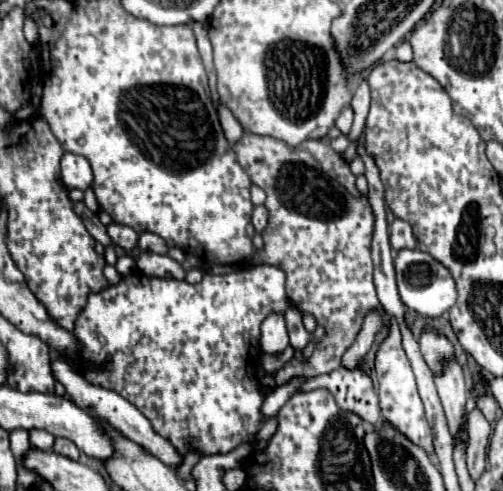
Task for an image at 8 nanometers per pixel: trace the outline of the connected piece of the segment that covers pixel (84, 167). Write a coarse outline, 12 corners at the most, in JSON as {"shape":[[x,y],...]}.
{"shape":[[64,153],[62,181],[86,191],[94,181],[82,155]]}

